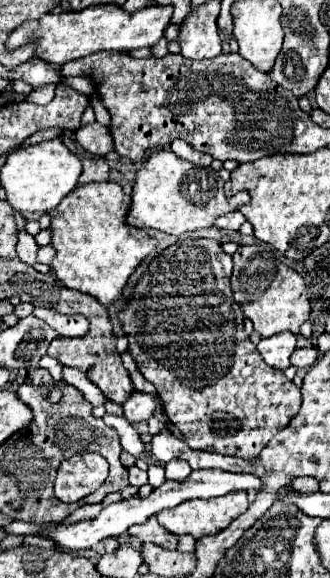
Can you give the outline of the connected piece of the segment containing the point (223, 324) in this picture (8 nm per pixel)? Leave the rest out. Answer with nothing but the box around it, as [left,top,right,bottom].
[118,239,302,459]

